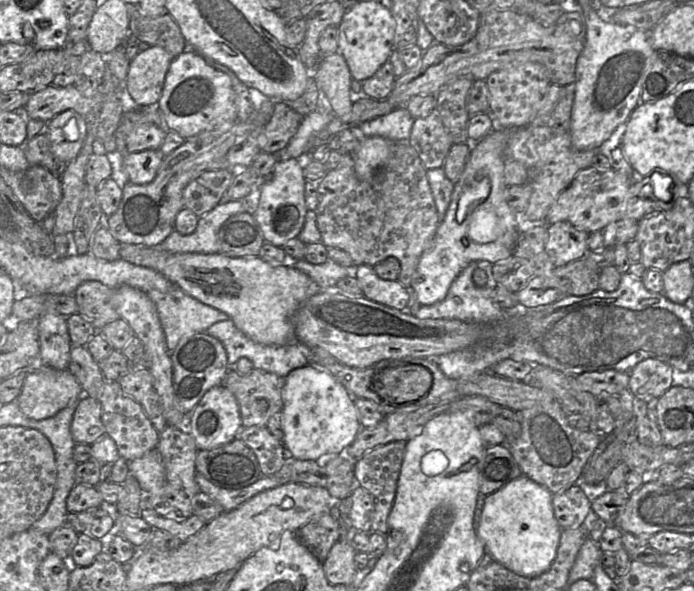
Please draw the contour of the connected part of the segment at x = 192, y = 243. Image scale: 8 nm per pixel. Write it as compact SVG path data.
M256 186L247 196L239 200L218 203L212 210L198 218L195 231L182 235L175 229L154 248L170 253L214 254L219 251L218 234L222 225L233 215L248 213L253 215L261 194L261 186Z

